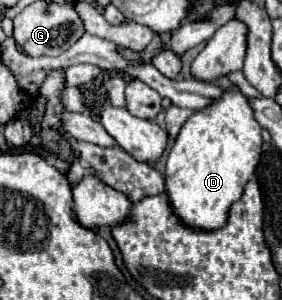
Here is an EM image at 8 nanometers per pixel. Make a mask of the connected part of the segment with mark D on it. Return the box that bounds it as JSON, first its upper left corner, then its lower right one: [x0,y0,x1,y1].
[165,86,263,230]

